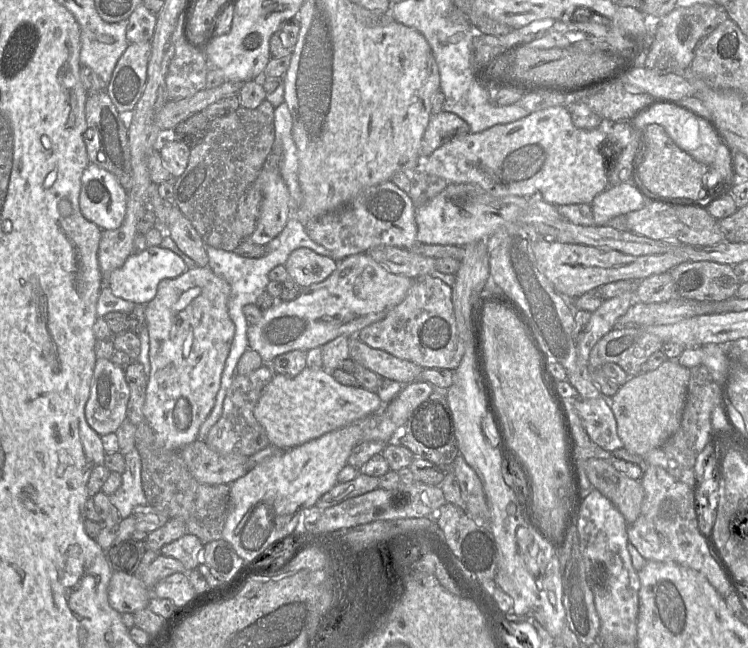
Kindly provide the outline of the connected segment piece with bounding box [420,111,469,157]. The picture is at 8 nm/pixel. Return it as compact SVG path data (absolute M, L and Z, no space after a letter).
M452 112L432 114L421 141L420 157L428 157L452 138L466 134L468 128L468 123Z

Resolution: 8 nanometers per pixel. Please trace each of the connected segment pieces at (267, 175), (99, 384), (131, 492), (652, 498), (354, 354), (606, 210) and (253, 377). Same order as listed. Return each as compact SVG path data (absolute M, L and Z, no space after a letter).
M266 161L255 182L263 193L261 215L255 231L244 240L267 245L283 231L292 216L290 194L279 168Z
M97 358L91 391L85 405L85 417L88 424L100 435L114 433L127 418L127 405L130 388L125 379L125 370L115 365L110 359Z
M134 448L124 457L126 467L122 473L121 486L113 494L108 495L122 519L129 517L136 506L147 505L147 498L142 488L140 454Z
M655 465L648 466L640 483L644 499L638 518L628 524L629 542L647 561L675 562L700 572L725 599L732 589L699 532L693 487L676 480L662 467Z
M356 336L350 337L349 356L383 378L398 381L404 385L417 380L424 370L423 367L411 361L372 348Z
M634 179L631 182L608 186L590 204L594 224L605 226L615 216L641 209L647 201L648 198L639 189Z
M263 364L259 369L247 375L235 374L224 399L222 415L205 439L209 447L223 454L235 453L251 456L270 445L264 427L254 416L254 408L263 389L272 380L274 374L268 364Z

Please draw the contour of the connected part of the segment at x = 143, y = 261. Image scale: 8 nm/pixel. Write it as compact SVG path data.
M160 246L147 247L140 254L131 254L121 268L111 273L105 286L119 298L146 306L155 298L158 284L162 280L176 278L187 270L183 259L173 251Z

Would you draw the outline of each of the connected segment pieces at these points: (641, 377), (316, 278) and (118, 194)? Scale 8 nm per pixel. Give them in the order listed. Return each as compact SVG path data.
M669 359L657 369L640 372L628 377L612 398L611 410L615 416L617 433L623 447L633 454L644 456L651 450L663 445L679 428L687 398L690 369L680 365L677 359Z
M298 248L289 255L284 266L290 279L300 288L306 288L327 279L337 268L337 261L308 248Z
M90 163L81 178L83 216L104 230L119 228L126 216L128 192L108 170Z

